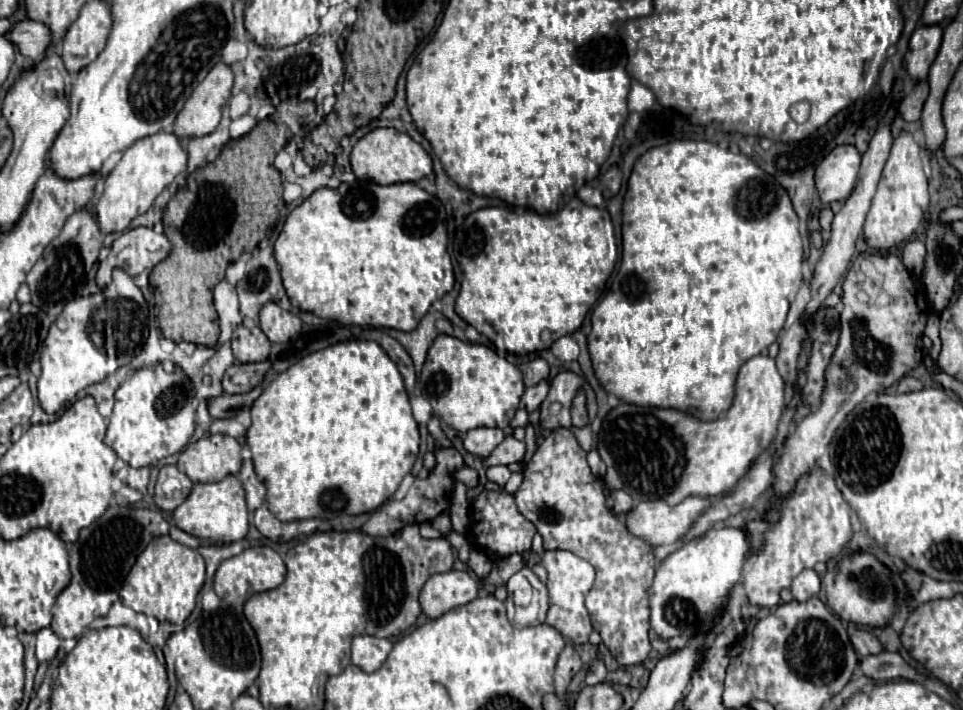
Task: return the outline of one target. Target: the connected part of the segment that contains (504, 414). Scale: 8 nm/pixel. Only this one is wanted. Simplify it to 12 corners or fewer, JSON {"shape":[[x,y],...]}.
{"shape":[[435,337],[419,379],[463,433],[507,427],[525,391],[494,348]]}

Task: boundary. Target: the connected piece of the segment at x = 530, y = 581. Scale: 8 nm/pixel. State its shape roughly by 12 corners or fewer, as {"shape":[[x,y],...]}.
{"shape":[[529,567],[507,581],[517,607],[531,603],[539,591],[541,609],[537,621],[545,621],[549,599],[545,585]]}

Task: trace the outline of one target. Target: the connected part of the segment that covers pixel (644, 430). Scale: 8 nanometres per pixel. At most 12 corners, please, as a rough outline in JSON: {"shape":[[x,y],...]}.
{"shape":[[763,353],[699,421],[617,405],[607,487],[671,507],[727,495],[777,435],[785,383]]}

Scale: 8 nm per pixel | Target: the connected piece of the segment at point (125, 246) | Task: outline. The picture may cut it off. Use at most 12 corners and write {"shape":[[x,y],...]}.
{"shape":[[135,227],[113,241],[108,261],[135,277],[169,255],[163,233]]}

